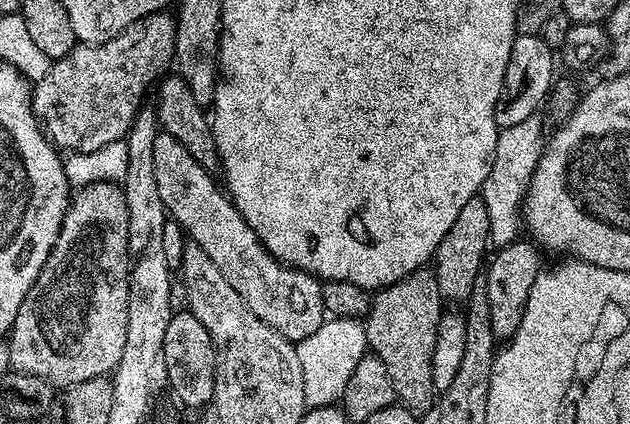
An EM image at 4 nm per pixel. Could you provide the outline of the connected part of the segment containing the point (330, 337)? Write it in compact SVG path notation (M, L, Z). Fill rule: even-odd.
M327 318L326 322L312 333L312 337L304 337L297 343L300 369L304 369L304 397L307 408L328 407L337 404L348 385L348 377L352 377L352 369L360 365L360 361L368 353L366 329L359 320Z

